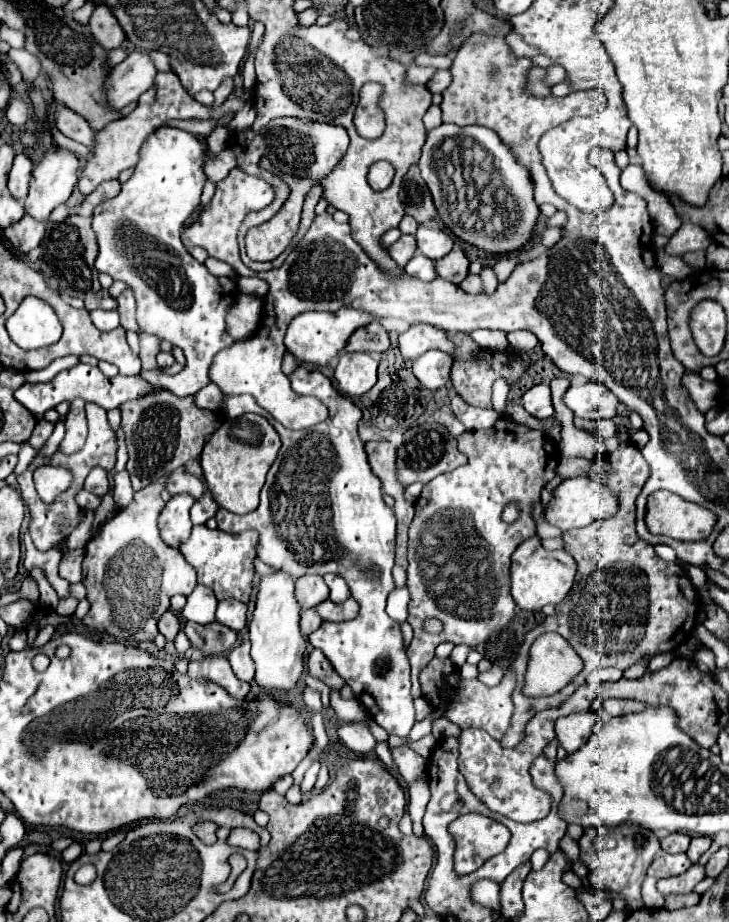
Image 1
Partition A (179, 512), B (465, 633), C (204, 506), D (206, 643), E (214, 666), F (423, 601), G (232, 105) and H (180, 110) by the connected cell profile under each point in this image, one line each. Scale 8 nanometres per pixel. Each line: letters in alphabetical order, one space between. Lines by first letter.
A
B F
C
D
E
G H

